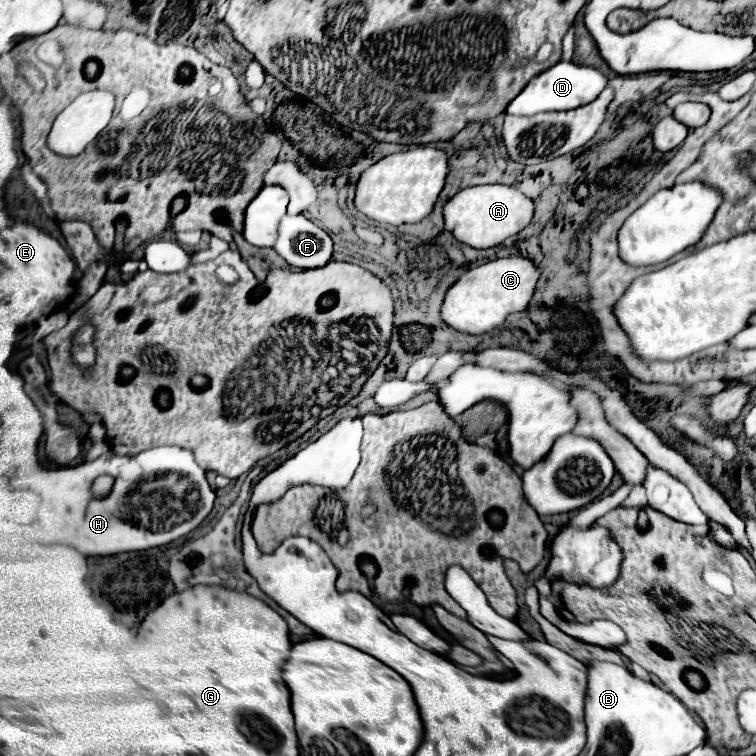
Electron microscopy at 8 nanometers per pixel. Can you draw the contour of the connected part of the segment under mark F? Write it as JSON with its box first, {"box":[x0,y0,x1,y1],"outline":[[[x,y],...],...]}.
{"box":[272,216,332,268],"outline":[[[284,216],[278,224],[278,238],[272,250],[296,268],[320,268],[332,256],[330,236],[312,220],[298,216]]]}

